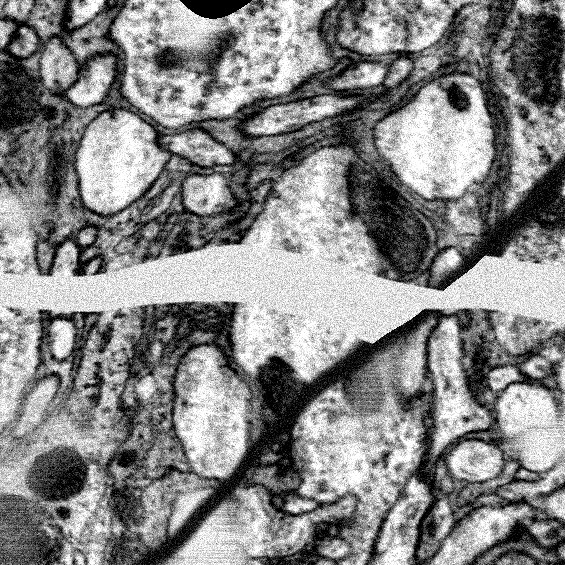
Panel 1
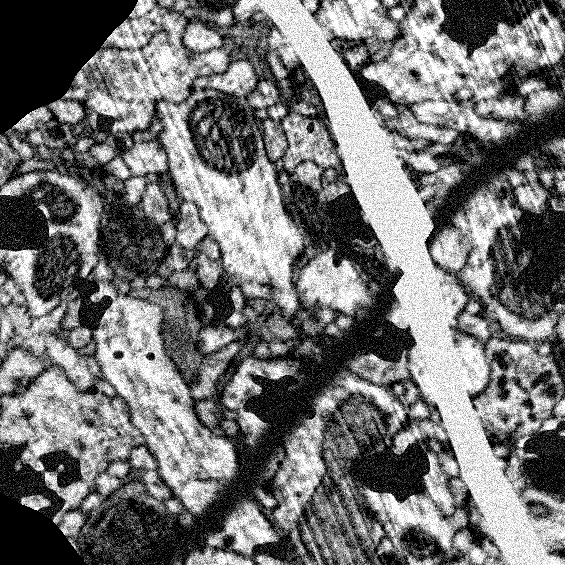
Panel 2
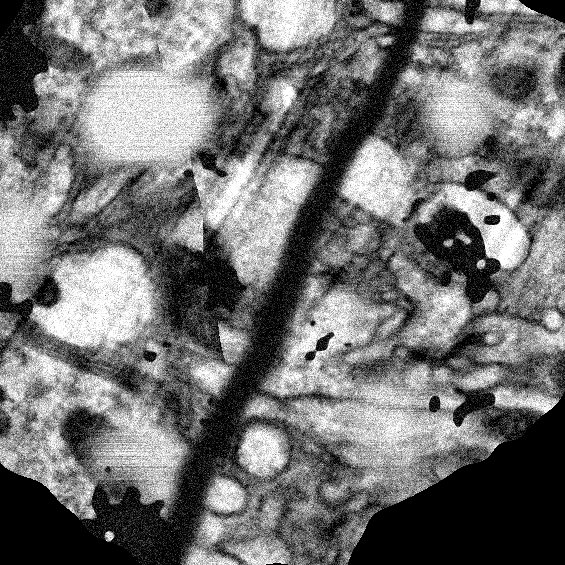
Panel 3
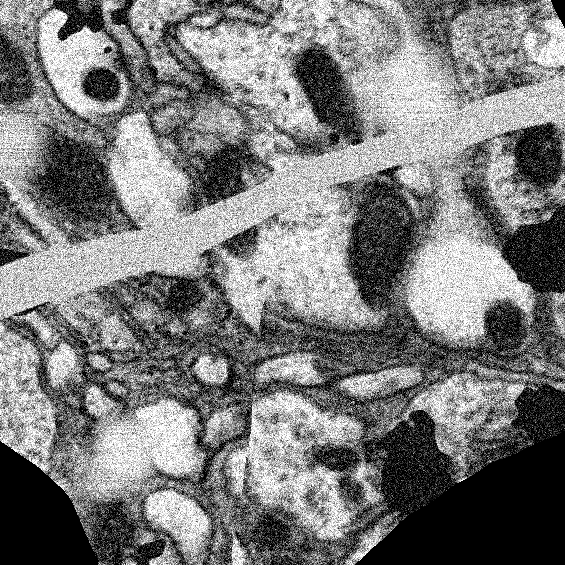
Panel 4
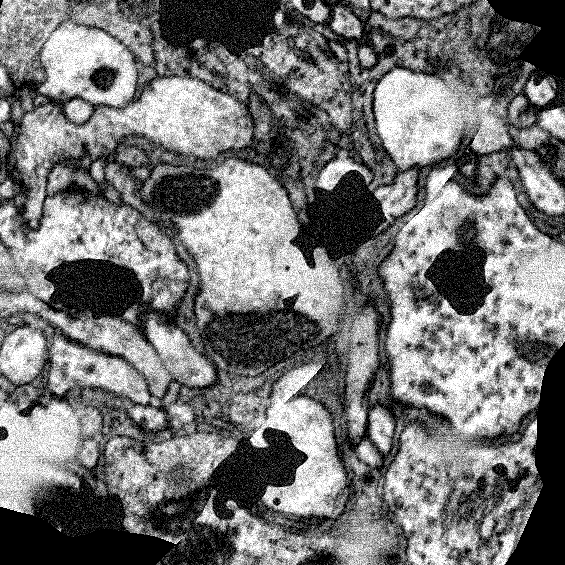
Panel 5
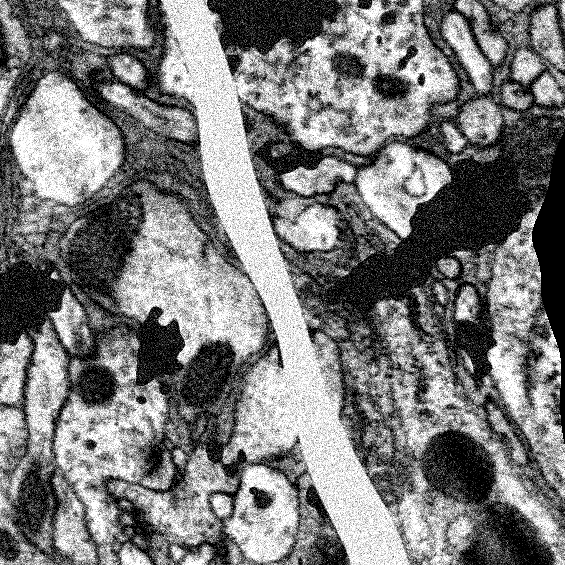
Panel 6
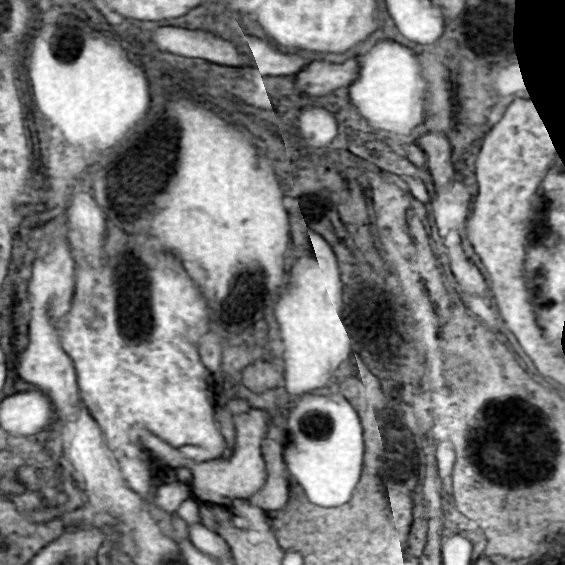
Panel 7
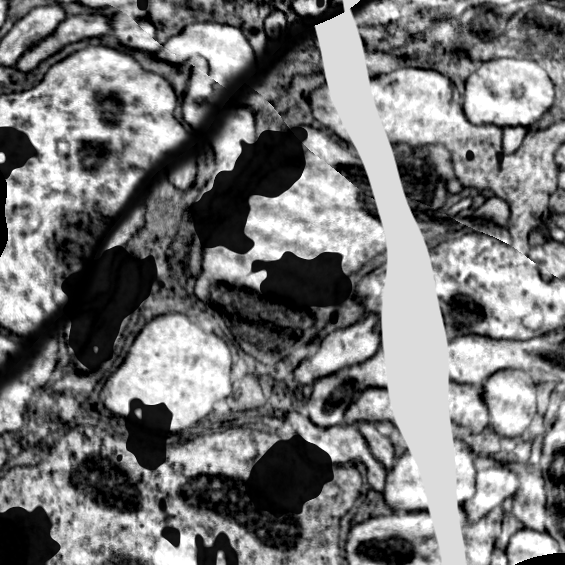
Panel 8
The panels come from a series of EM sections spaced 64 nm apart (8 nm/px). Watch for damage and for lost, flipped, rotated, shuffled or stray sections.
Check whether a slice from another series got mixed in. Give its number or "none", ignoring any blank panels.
2

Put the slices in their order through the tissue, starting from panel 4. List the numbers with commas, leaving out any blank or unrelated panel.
4, 7, 3, 1, 5, 6, 8

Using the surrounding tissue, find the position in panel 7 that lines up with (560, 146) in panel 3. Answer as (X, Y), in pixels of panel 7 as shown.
(432, 444)

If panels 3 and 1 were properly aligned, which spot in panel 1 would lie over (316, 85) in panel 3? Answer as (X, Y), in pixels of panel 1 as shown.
(169, 217)

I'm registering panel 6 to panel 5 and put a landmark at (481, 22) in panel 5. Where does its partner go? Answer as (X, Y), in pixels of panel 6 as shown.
(529, 176)

